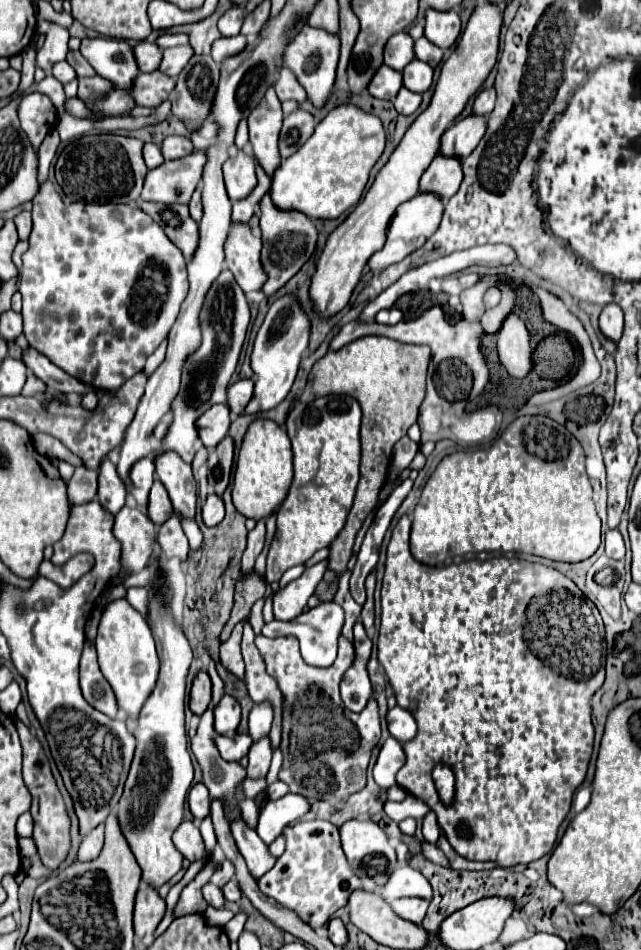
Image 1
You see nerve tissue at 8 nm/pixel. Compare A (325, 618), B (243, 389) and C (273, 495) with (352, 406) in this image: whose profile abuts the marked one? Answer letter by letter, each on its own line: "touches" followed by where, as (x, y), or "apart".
A: apart
B: apart
C: touches (292, 466)

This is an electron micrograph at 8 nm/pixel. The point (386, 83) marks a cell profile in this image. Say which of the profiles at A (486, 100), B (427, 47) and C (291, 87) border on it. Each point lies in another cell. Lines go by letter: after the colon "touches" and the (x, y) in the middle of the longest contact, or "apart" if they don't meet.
A: apart
B: apart
C: apart

